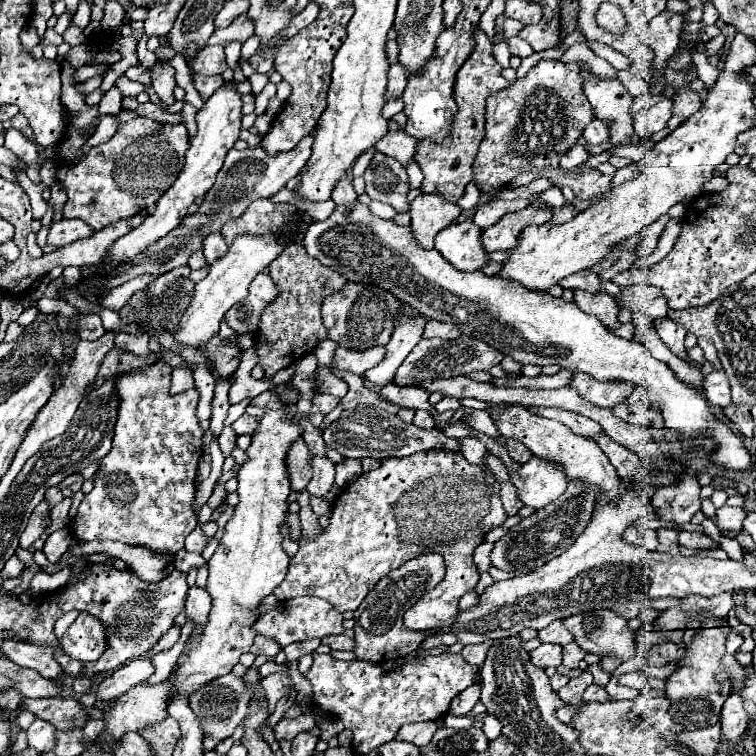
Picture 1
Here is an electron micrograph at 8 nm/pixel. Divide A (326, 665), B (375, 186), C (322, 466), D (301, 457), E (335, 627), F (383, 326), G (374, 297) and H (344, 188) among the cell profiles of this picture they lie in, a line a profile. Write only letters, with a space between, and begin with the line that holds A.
A
B
C
D
E
F G
H

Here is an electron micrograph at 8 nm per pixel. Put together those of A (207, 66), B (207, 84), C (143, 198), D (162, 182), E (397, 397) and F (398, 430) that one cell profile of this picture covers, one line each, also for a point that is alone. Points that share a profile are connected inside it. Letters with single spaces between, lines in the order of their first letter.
A
B
C D
E
F

